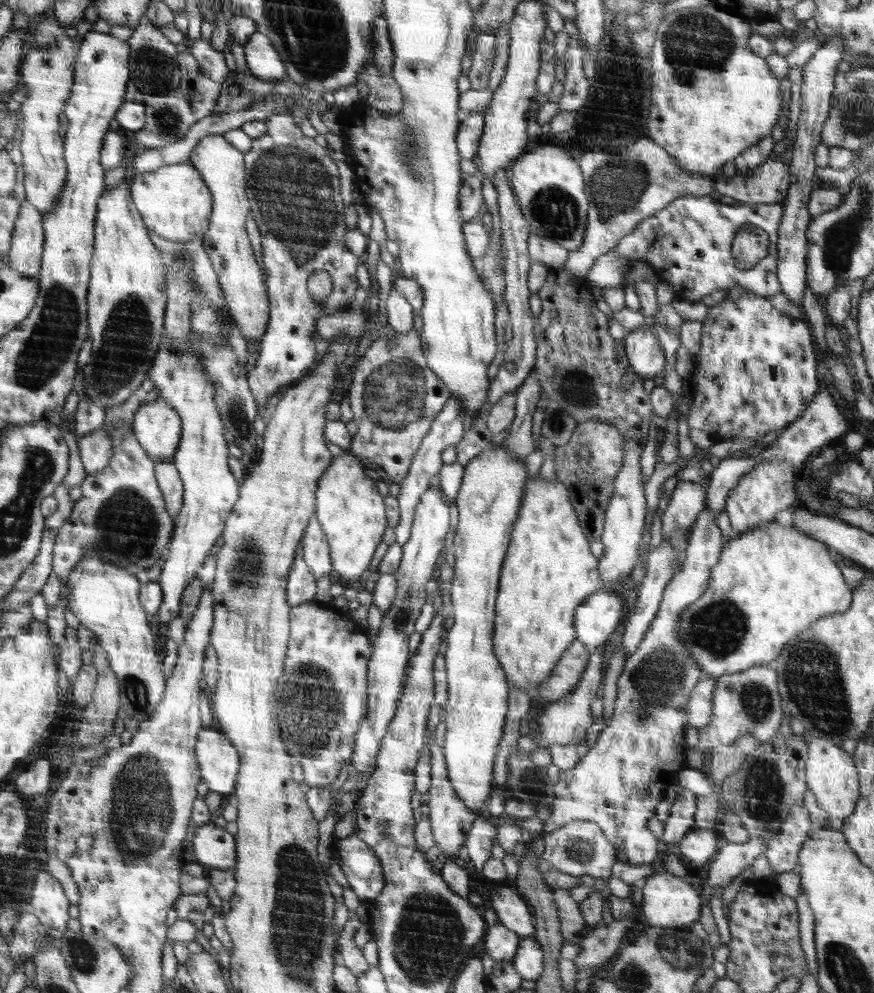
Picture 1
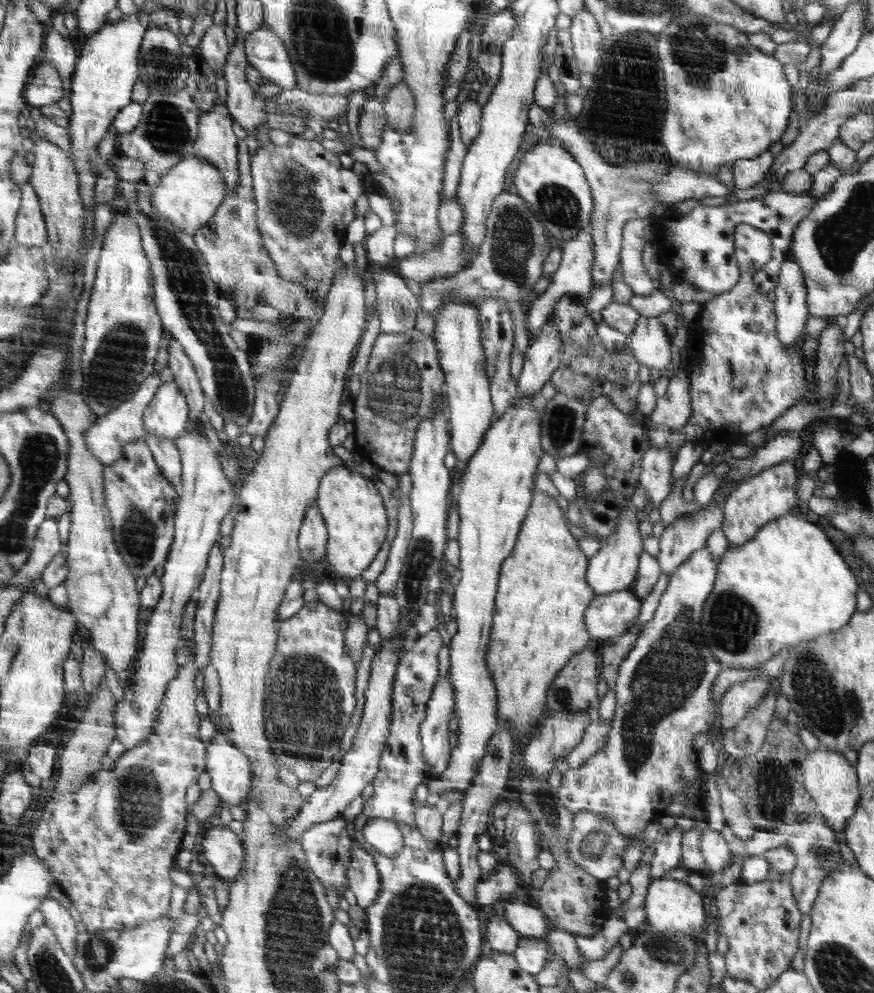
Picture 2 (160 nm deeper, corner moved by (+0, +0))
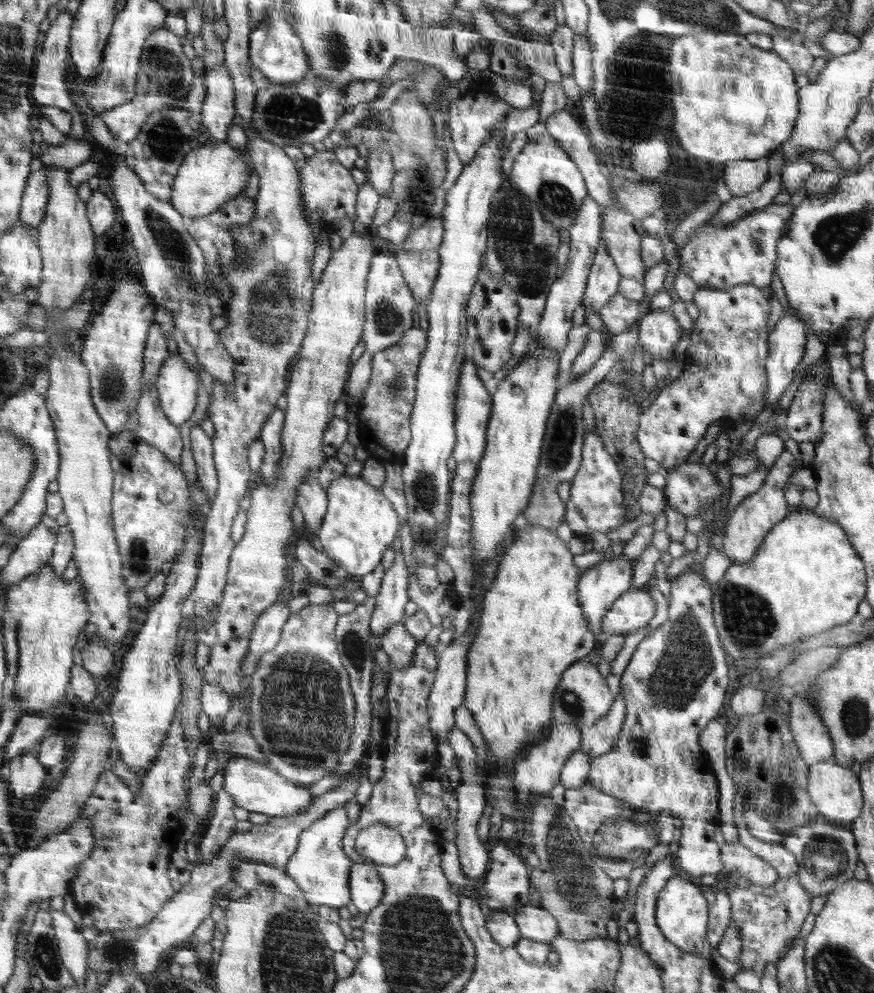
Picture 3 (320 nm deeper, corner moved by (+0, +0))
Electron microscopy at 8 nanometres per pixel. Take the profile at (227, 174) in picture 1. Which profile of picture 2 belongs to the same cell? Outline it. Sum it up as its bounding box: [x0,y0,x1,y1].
[193,96,239,194]

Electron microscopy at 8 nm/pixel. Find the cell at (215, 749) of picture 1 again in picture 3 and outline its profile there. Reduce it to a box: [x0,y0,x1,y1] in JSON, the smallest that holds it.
[219,755,315,817]

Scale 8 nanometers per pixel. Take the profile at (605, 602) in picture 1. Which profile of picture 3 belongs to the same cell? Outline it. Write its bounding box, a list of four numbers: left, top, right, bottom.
[602,588,656,635]

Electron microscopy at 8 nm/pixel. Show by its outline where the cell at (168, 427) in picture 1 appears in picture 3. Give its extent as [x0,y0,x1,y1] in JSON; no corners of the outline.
[155,353,196,427]

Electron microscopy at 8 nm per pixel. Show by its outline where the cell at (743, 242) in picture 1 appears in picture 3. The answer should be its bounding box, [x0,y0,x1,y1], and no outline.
[637,283,770,473]

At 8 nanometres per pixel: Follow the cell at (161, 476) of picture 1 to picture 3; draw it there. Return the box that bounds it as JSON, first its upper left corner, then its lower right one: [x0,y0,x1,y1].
[136,385,183,467]

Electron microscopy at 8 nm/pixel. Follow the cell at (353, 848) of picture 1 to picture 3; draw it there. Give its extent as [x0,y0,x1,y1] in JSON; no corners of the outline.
[349,862,384,913]

